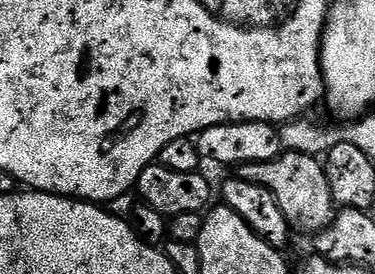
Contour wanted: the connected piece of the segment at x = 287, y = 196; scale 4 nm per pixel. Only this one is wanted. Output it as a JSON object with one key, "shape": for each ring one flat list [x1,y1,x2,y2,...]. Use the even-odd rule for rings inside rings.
{"shape":[[282,152,270,162,252,162,240,167,239,176,251,184,267,188,275,196,283,216,287,216,290,227,302,230,308,236,316,236,326,230,335,217,331,187,325,175,324,165,314,155]]}

